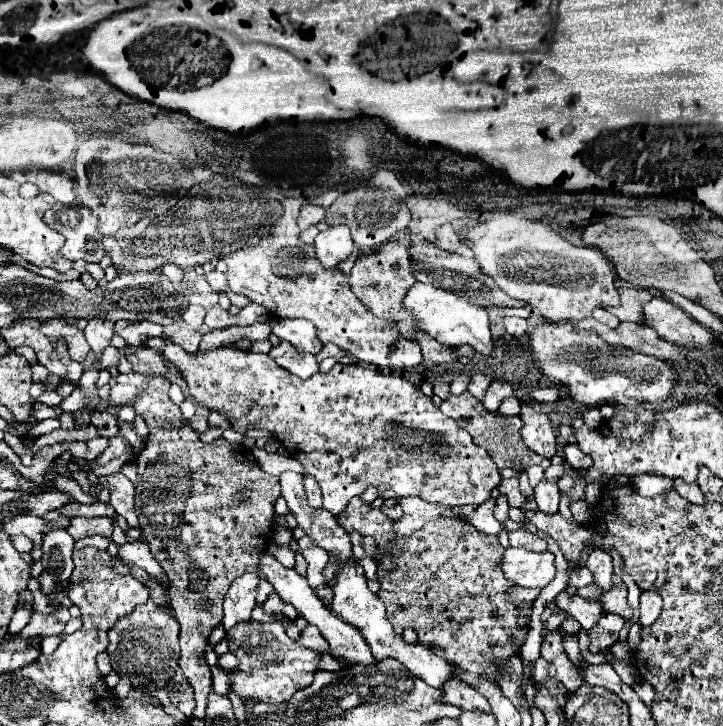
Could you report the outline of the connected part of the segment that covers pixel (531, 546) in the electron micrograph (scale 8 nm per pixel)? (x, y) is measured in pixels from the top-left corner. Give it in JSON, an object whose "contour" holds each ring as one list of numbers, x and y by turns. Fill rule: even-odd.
{"contour":[[525,529,511,531,509,543,511,543,511,547,523,547,523,549,529,549,529,551,547,551,547,543,539,537,535,537,533,533,525,531]]}

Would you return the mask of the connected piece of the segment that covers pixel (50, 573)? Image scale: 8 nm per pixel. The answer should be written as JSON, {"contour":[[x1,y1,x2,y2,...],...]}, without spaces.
{"contour":[[53,527,43,537,43,575,39,577,39,585,43,593,51,593,69,583,73,571,73,539,63,527]]}

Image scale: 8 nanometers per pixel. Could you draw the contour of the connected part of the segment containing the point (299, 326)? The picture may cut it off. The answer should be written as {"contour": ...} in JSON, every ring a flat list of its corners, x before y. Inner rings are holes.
{"contour":[[271,319,269,325,273,335,283,341,289,341,299,351,319,353,323,347,315,335,313,323,309,323,307,319]]}

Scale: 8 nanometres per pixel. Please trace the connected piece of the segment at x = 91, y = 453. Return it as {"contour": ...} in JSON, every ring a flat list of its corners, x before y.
{"contour":[[97,435,97,437,89,439,87,445,89,445,89,451,87,451,87,457,85,457,85,459,87,459,87,461,95,461,95,459,109,447,109,439]]}

